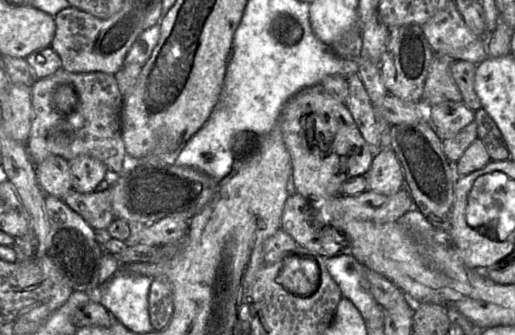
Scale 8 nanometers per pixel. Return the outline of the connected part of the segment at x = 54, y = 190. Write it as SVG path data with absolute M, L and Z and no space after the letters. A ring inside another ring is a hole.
M52 155L35 165L38 183L46 195L63 199L72 189L69 162Z

